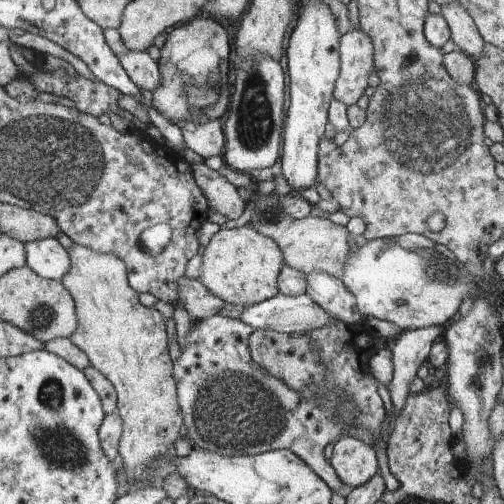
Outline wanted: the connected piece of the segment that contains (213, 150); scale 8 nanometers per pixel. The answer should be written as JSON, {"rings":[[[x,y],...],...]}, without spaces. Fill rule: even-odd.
{"rings":[[[221,118],[198,124],[196,122],[183,122],[180,127],[187,148],[194,150],[198,156],[206,159],[214,155],[222,155],[224,148],[224,135]]]}

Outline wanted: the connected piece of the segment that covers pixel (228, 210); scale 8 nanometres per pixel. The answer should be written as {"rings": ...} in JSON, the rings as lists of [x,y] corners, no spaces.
{"rings":[[[204,162],[194,163],[194,178],[212,210],[226,216],[228,220],[236,220],[242,216],[247,205],[238,194],[238,189],[220,172]]]}

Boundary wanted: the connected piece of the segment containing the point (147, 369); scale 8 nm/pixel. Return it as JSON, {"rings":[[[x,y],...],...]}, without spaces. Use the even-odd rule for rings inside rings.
{"rings":[[[76,243],[68,251],[72,266],[61,281],[78,300],[78,332],[69,339],[116,389],[117,413],[124,421],[119,466],[130,484],[127,492],[142,490],[156,484],[152,466],[176,444],[182,430],[164,318],[155,307],[142,306],[139,292],[129,284],[126,262],[115,253],[96,252]]]}

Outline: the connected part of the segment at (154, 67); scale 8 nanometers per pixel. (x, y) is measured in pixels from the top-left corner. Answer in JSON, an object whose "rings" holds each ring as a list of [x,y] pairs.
{"rings":[[[129,51],[118,60],[139,89],[154,92],[160,86],[159,66],[148,52]]]}

